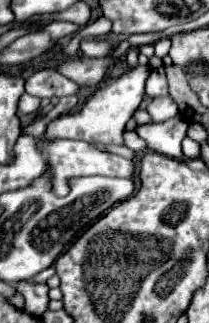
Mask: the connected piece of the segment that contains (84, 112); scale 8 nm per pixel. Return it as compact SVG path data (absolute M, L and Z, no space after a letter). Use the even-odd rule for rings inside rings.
M138 65L136 69L128 69L120 79L114 83L100 87L80 111L72 115L62 115L56 117L54 121L48 123L44 137L54 139L54 137L64 137L64 139L76 139L86 141L86 143L116 143L122 145L122 133L124 125L130 121L132 113L142 105L144 101L144 83L148 79L150 69L146 65Z

